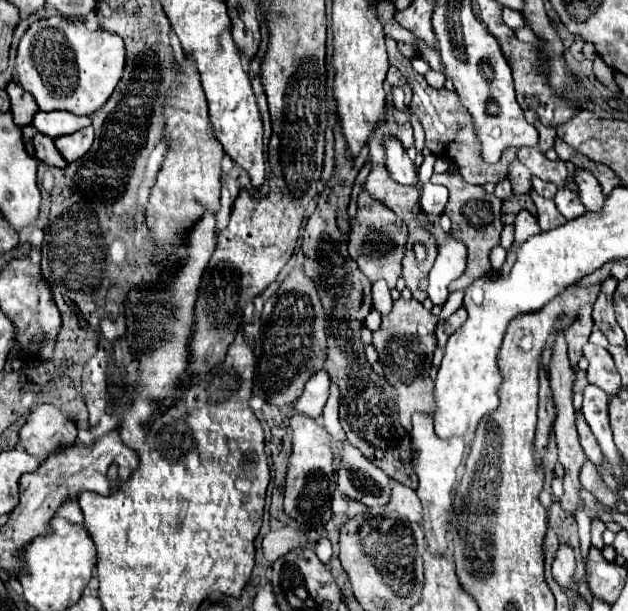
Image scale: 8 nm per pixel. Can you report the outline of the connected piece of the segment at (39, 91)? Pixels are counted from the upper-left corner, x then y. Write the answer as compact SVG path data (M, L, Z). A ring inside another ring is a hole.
M52 16L34 22L22 36L16 56L16 82L34 96L40 110L32 124L46 136L58 138L90 126L90 114L104 106L124 72L126 48L120 36L88 30L80 20ZM68 110L68 112L52 112ZM78 114L78 116L76 116Z

